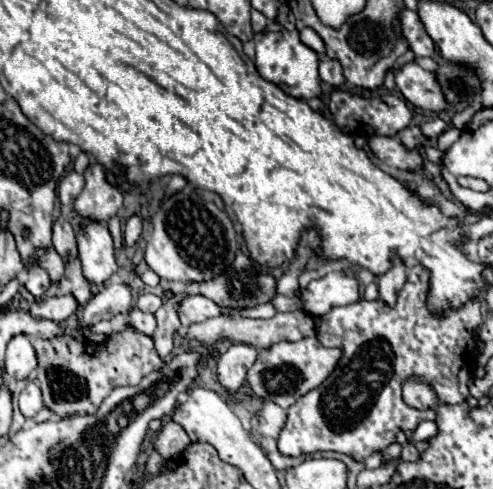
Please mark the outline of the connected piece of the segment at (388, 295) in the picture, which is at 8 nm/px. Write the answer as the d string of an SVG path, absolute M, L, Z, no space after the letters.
M398 256L392 258L390 270L384 272L382 276L378 276L376 282L378 282L378 288L380 288L380 300L384 300L386 304L394 304L400 288L406 282L406 264L404 264L404 260L400 260Z

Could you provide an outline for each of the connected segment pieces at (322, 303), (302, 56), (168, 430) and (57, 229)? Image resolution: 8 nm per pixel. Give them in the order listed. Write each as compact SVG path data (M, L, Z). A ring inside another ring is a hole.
M334 270L320 280L312 280L308 288L302 290L302 298L308 314L322 316L336 306L354 304L360 298L358 280L344 270Z
M266 30L254 36L256 44L256 68L260 76L282 88L294 98L314 98L320 96L320 76L318 76L318 54L300 42L298 30Z
M166 420L160 428L160 432L156 434L154 440L154 450L164 458L172 458L178 456L180 452L184 452L184 448L190 444L188 434L184 432L184 428L180 424L176 424L174 420Z
M58 218L54 222L54 232L52 232L52 244L56 248L56 252L60 252L60 256L64 258L64 262L72 260L78 256L76 252L76 240L74 240L74 230L70 226L70 222L66 218Z

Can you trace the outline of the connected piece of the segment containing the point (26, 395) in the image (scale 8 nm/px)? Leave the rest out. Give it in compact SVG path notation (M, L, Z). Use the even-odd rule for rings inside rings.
M28 382L26 388L20 392L20 410L26 418L36 416L36 412L42 408L42 394L40 388L34 382Z

